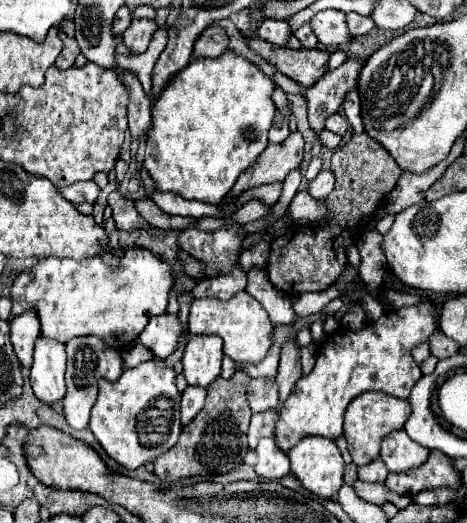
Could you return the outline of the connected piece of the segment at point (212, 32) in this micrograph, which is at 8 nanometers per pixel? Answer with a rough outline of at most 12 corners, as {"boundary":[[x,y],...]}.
{"boundary":[[217,24],[195,42],[193,54],[215,58],[227,50],[229,36]]}

